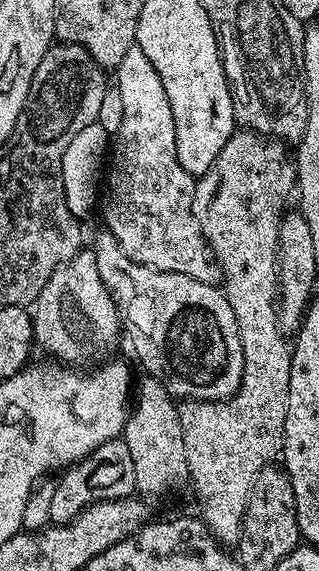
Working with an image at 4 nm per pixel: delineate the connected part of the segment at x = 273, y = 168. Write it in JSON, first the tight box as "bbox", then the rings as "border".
{"bbox":[178,129,296,545],"border":[[[237,129],[229,141],[225,141],[221,153],[217,153],[217,161],[209,165],[204,175],[198,176],[193,193],[191,212],[199,222],[214,262],[219,265],[221,290],[233,309],[233,317],[237,317],[243,350],[243,380],[234,395],[228,399],[189,399],[178,404],[181,433],[185,437],[189,487],[195,490],[195,499],[199,502],[197,515],[220,545],[238,544],[247,492],[257,473],[278,460],[283,449],[285,409],[289,405],[291,347],[288,340],[287,343],[283,340],[285,335],[277,310],[279,221],[281,212],[288,206],[287,194],[290,191],[292,194],[296,186],[295,164],[289,151],[287,155],[287,147],[286,142],[270,135],[260,135],[254,129]]]}

